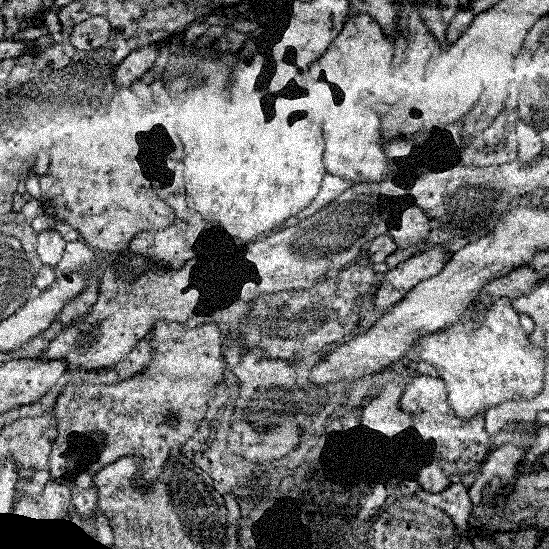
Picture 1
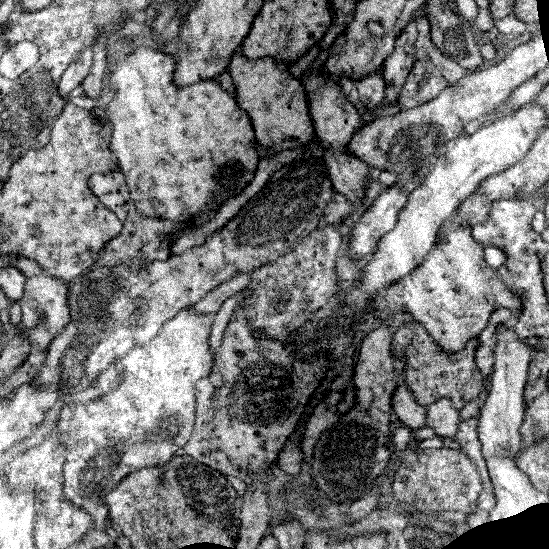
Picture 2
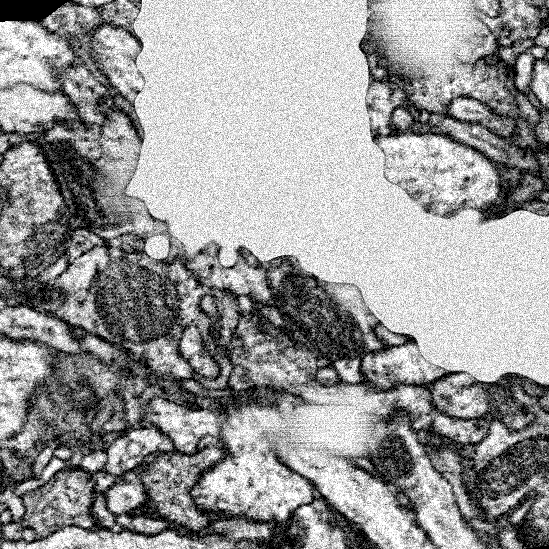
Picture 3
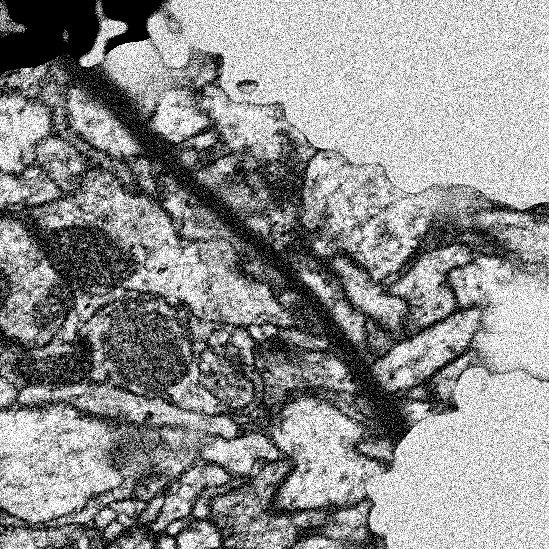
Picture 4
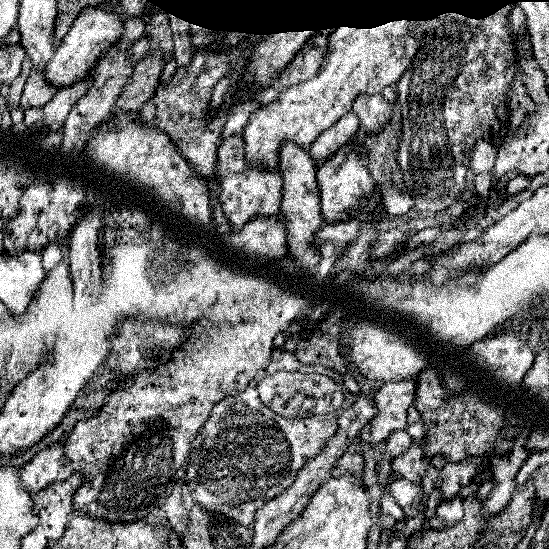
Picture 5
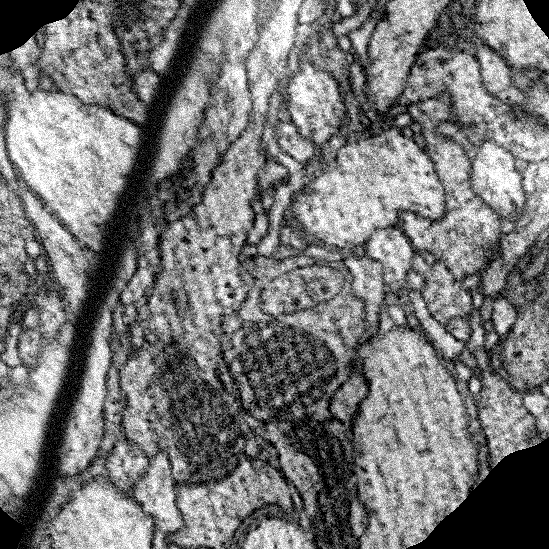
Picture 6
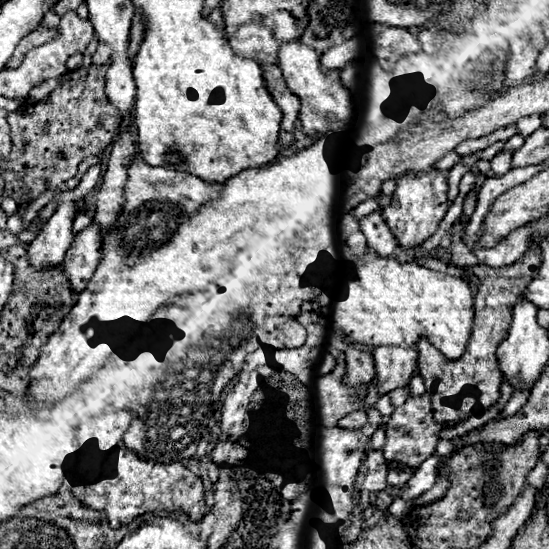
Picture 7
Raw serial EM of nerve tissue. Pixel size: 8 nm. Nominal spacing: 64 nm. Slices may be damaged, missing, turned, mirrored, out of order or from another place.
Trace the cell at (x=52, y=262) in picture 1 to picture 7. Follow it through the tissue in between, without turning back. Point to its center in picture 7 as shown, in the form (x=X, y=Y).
(x=45, y=253)

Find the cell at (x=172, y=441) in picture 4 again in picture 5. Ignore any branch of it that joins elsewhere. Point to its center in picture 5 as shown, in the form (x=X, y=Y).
(x=351, y=462)

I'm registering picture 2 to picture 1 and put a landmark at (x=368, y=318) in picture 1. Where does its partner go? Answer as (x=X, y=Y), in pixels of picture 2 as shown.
(x=337, y=284)

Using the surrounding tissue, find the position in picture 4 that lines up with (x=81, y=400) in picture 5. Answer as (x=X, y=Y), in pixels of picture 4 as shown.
(x=146, y=165)

